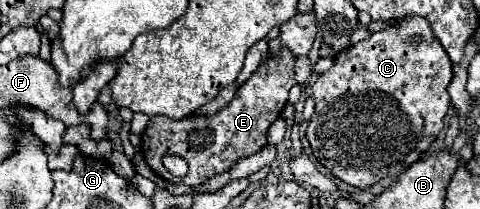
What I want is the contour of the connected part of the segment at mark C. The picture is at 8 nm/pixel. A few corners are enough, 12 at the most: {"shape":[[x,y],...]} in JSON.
{"shape":[[427,20],[335,56],[313,156],[361,190],[443,128],[453,64]]}

